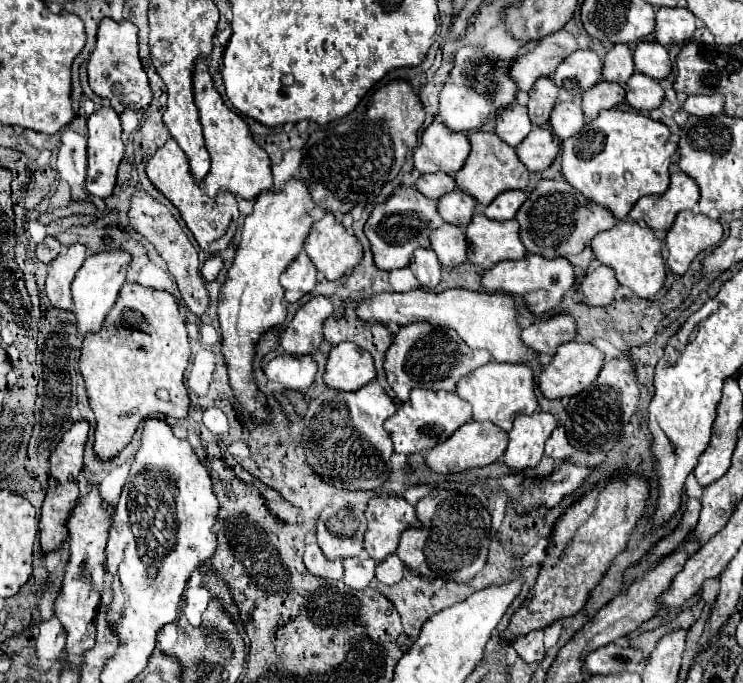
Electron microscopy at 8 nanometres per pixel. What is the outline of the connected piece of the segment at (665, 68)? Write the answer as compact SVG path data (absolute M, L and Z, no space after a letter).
M639 41L635 47L635 67L643 75L663 79L671 73L669 53L657 41Z

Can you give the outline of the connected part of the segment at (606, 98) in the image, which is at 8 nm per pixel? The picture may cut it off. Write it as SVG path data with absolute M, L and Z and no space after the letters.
M599 81L599 83L593 85L593 89L589 89L589 93L585 93L585 97L581 99L583 115L585 115L585 119L591 121L591 119L595 119L595 117L599 115L599 111L603 111L603 109L613 109L613 107L617 107L623 99L625 99L625 85Z

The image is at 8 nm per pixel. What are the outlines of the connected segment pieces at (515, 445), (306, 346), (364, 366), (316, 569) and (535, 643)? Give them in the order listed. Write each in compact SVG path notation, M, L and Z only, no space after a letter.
M537 411L533 415L519 415L509 431L509 447L503 455L505 465L511 471L523 471L535 467L543 457L543 447L551 431L557 427L557 419L551 413Z
M319 295L311 297L303 307L299 307L287 327L277 333L277 343L285 353L309 355L323 341L321 325L329 317L329 313L333 313L331 299Z
M339 343L331 347L323 373L323 383L329 389L357 391L367 385L373 377L373 357L365 353L365 349L353 343Z
M309 543L305 545L305 555L303 555L303 561L305 561L305 567L317 575L317 577L323 577L323 579L341 579L343 577L343 565L341 565L341 559L335 559L335 561L329 561L317 543Z
M529 631L525 635L519 635L513 643L513 649L519 653L519 657L527 663L539 663L545 655L543 647L543 631Z

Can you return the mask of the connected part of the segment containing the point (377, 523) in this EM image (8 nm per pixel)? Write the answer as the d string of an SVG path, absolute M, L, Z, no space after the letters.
M373 497L365 511L369 527L365 531L365 551L377 563L393 555L399 545L399 535L409 527L419 527L413 505L403 497Z

